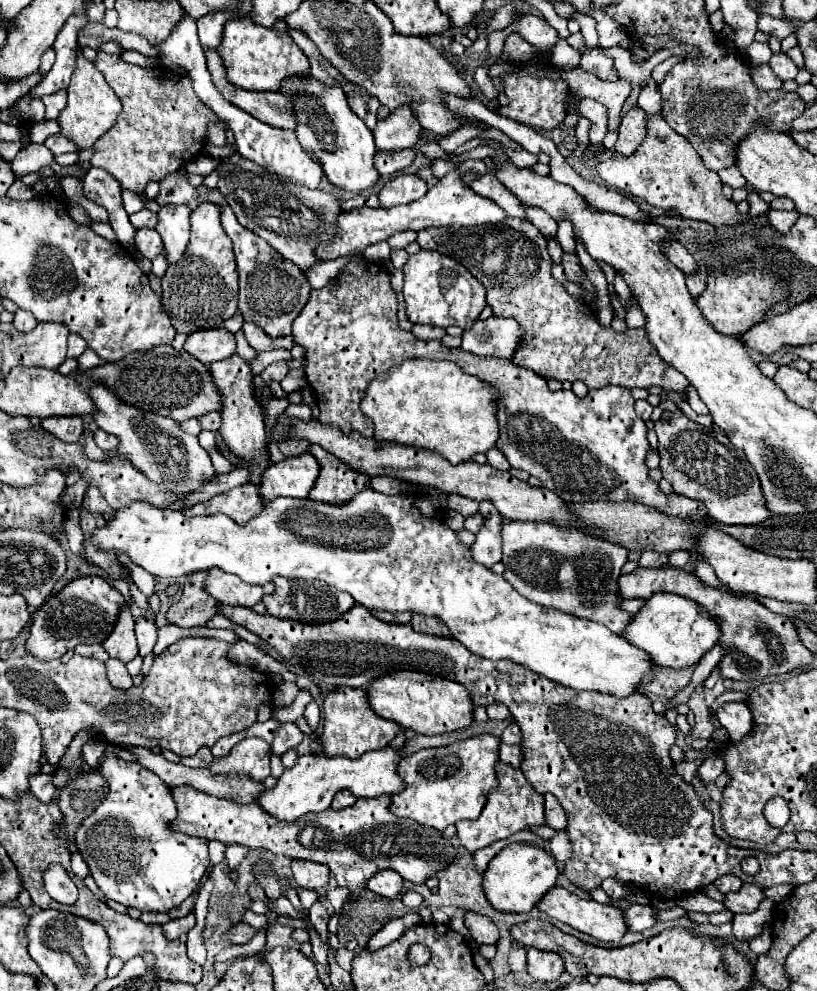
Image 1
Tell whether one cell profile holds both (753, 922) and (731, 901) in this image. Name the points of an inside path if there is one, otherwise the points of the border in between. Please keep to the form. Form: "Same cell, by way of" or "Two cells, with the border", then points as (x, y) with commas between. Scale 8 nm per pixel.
Two cells, with the border (734, 915), (738, 913), (754, 912), (759, 907), (759, 904), (764, 900), (764, 897)

